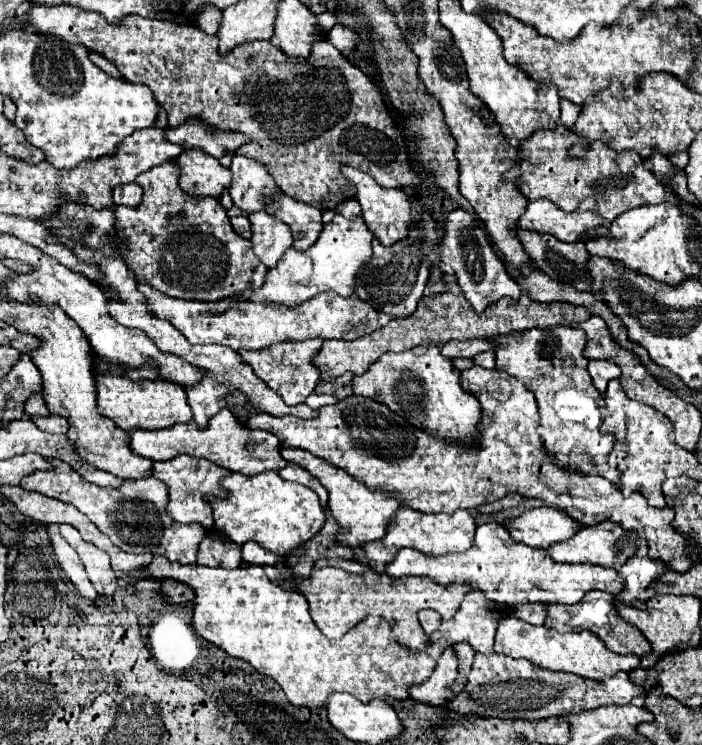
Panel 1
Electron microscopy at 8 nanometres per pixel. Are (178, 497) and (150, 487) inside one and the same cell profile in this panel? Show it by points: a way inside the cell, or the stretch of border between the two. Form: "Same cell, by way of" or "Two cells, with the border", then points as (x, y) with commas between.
Two cells, with the border (151, 476), (160, 479), (160, 481), (166, 484), (168, 495), (167, 515), (170, 515), (178, 523), (199, 523), (209, 532)

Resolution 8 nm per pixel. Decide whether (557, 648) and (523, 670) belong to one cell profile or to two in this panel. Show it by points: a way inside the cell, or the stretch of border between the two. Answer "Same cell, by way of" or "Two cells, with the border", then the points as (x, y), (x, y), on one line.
Two cells, with the border (495, 652), (510, 655), (510, 657), (516, 659), (527, 659), (530, 663), (544, 669), (573, 673), (588, 679), (603, 679)

